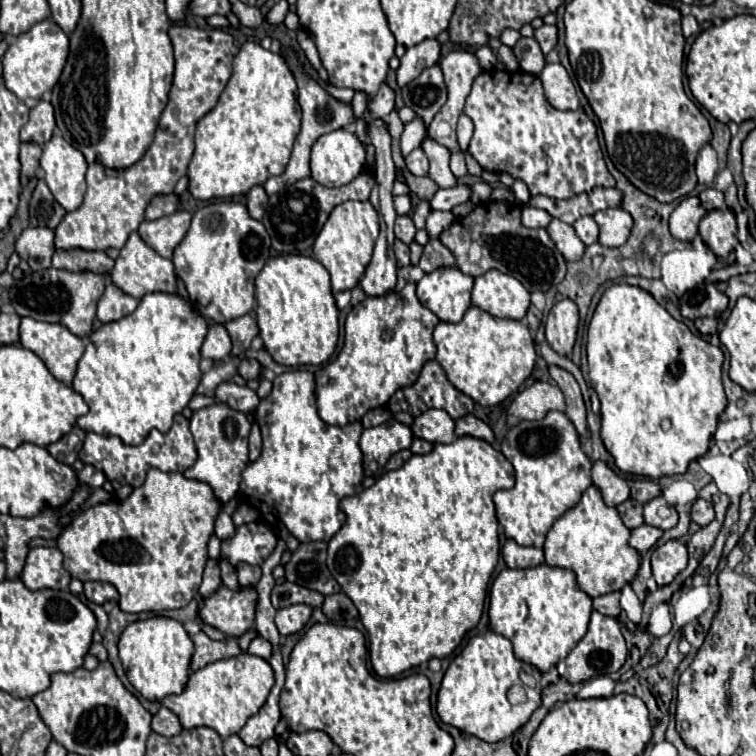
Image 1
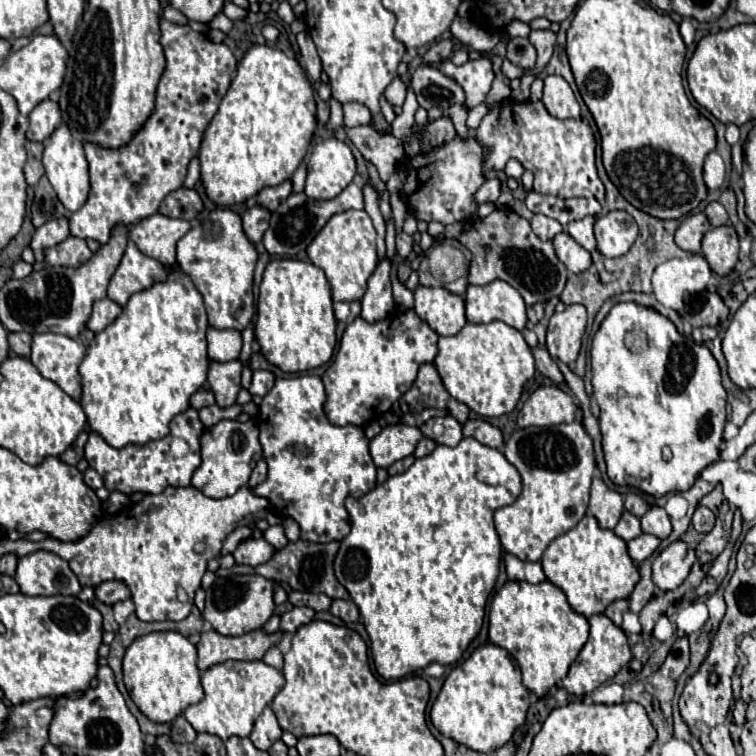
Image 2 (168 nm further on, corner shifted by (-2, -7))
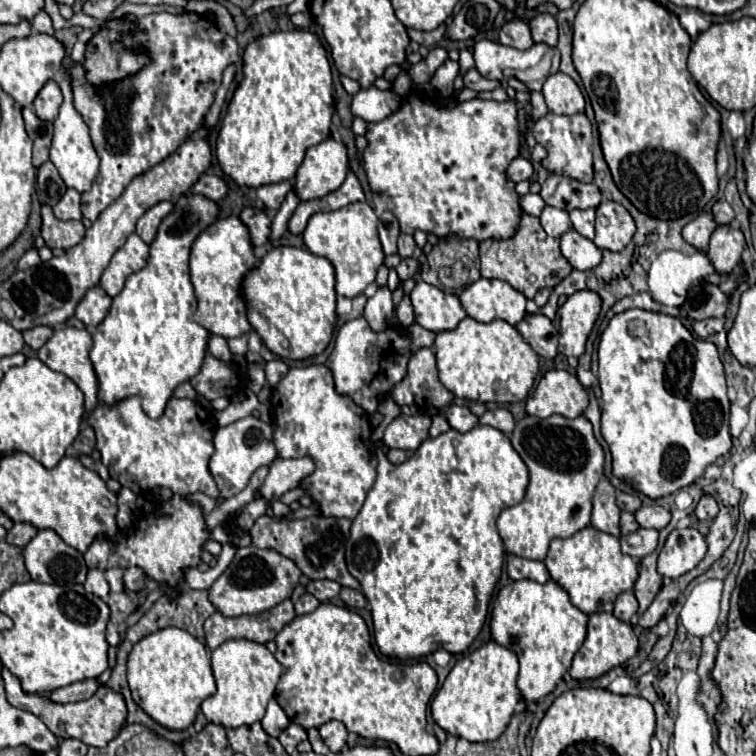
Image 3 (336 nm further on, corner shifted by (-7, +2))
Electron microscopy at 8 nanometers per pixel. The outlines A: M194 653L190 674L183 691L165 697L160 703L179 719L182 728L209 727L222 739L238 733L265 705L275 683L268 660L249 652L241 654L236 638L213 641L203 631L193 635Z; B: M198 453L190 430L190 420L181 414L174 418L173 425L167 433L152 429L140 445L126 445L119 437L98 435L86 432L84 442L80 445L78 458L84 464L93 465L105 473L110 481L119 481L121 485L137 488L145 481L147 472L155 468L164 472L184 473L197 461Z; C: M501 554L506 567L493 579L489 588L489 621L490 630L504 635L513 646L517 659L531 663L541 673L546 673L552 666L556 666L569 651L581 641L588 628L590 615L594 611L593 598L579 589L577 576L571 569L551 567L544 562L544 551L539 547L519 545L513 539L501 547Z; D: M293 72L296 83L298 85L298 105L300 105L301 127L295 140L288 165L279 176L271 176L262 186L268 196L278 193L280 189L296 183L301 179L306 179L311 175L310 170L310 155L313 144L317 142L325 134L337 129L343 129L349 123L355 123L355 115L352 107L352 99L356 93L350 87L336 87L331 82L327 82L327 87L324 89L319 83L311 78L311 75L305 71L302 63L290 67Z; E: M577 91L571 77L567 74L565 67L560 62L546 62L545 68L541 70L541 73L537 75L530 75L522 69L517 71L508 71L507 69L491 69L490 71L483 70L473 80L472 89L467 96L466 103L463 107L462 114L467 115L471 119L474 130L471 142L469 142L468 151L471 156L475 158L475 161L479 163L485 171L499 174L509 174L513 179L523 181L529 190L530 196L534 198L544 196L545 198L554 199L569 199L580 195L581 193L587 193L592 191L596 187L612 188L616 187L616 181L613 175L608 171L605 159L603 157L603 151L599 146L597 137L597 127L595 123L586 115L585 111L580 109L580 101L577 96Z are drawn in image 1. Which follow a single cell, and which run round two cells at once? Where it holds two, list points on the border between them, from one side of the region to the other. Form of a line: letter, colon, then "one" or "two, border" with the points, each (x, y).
A: two, border (240, 654), (209, 662), (205, 666), (190, 672)
B: one
C: two, border (543, 562), (534, 566), (507, 568)
D: two, border (326, 89), (334, 98), (344, 102), (351, 102)
E: two, border (538, 75), (544, 96), (553, 106), (560, 110), (579, 109)

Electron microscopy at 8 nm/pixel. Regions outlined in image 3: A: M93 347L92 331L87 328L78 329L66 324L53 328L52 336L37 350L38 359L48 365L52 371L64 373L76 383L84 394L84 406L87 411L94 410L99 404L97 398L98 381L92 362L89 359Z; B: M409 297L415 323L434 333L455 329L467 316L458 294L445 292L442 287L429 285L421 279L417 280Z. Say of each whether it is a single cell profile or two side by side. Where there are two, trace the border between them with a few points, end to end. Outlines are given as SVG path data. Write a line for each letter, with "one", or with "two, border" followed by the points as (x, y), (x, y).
A: one
B: one

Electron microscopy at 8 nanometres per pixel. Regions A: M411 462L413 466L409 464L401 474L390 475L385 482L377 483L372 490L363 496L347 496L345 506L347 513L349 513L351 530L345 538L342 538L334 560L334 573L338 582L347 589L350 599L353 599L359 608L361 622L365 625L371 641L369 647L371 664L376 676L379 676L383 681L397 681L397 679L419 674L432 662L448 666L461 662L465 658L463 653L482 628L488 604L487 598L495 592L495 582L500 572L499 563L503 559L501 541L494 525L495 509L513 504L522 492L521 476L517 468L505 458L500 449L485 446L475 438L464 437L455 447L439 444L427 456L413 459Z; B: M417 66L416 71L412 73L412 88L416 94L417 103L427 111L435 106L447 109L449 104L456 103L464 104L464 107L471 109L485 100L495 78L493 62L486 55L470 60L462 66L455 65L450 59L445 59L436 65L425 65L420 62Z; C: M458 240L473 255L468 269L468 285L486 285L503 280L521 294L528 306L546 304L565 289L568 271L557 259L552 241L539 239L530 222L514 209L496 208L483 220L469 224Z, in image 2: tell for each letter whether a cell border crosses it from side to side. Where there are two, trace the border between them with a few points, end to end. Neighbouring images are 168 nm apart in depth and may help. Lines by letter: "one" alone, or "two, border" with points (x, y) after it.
A: one
B: two, border (436, 65), (440, 71), (452, 77), (462, 88), (465, 94), (464, 103)
C: one

